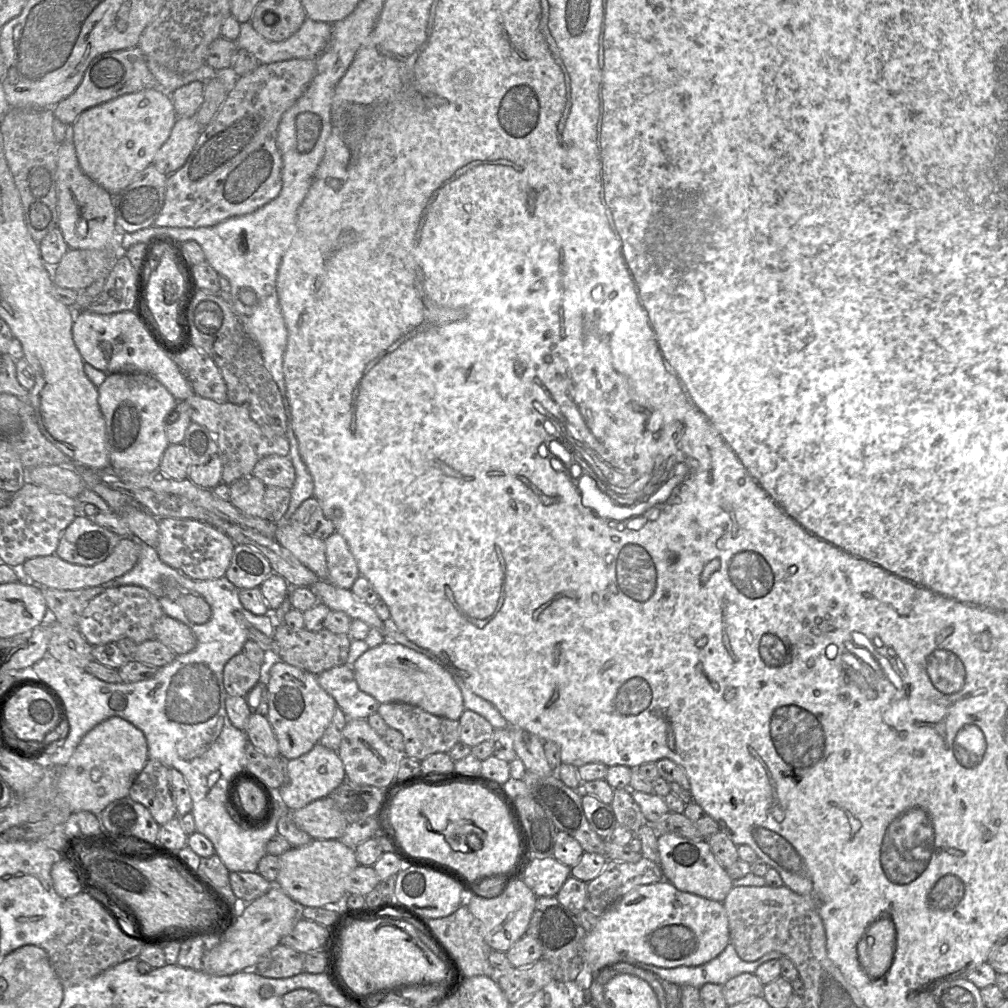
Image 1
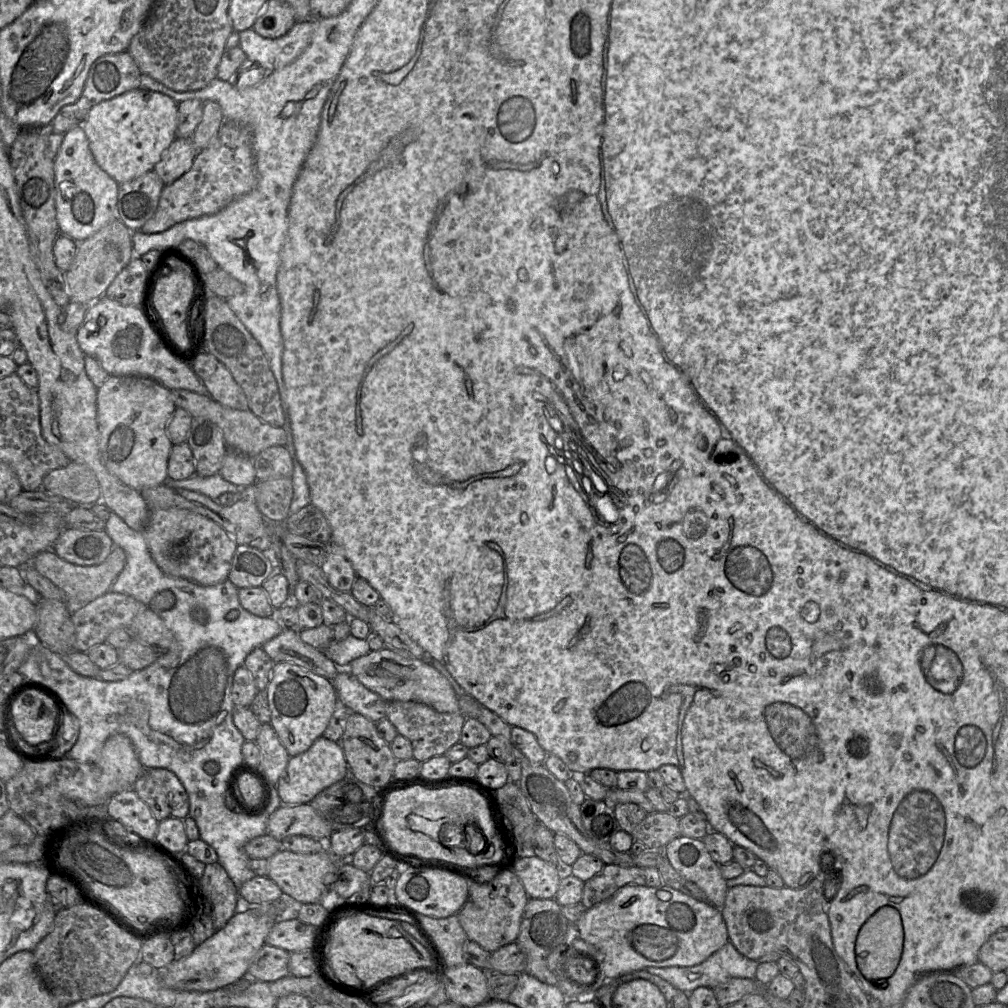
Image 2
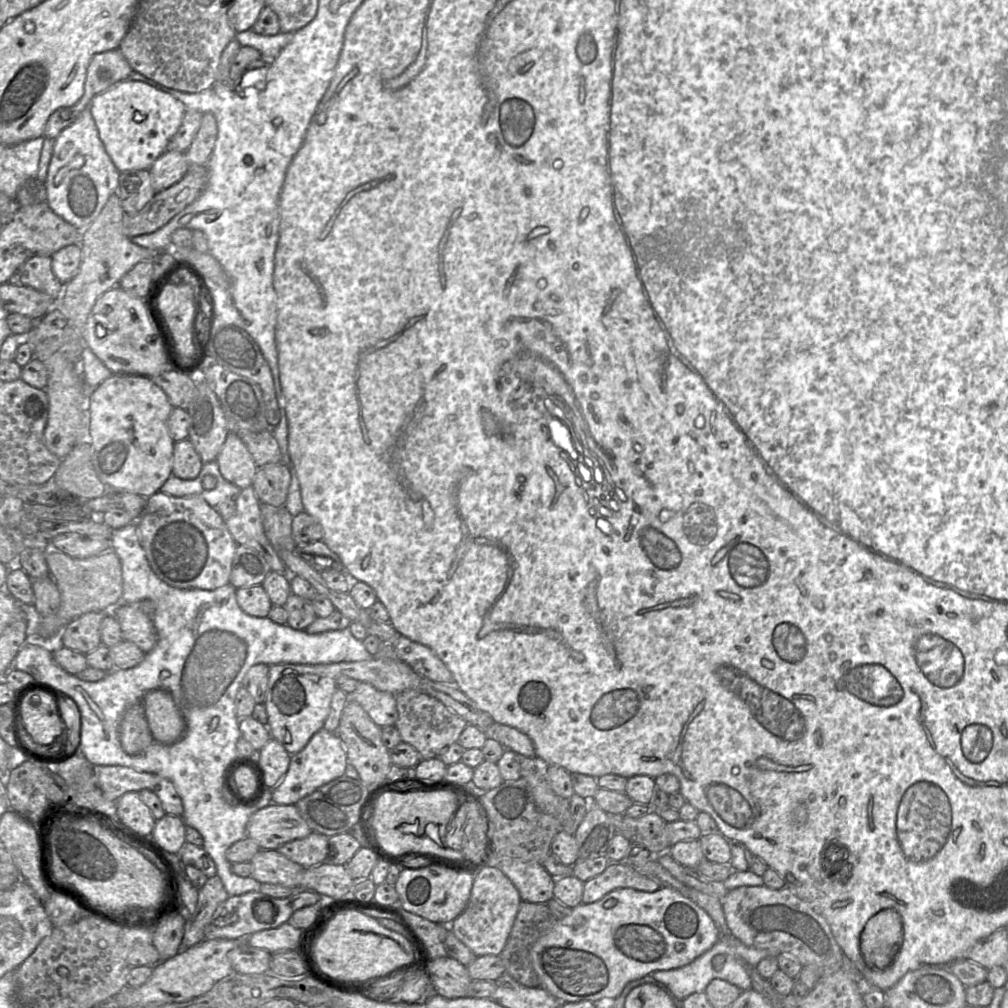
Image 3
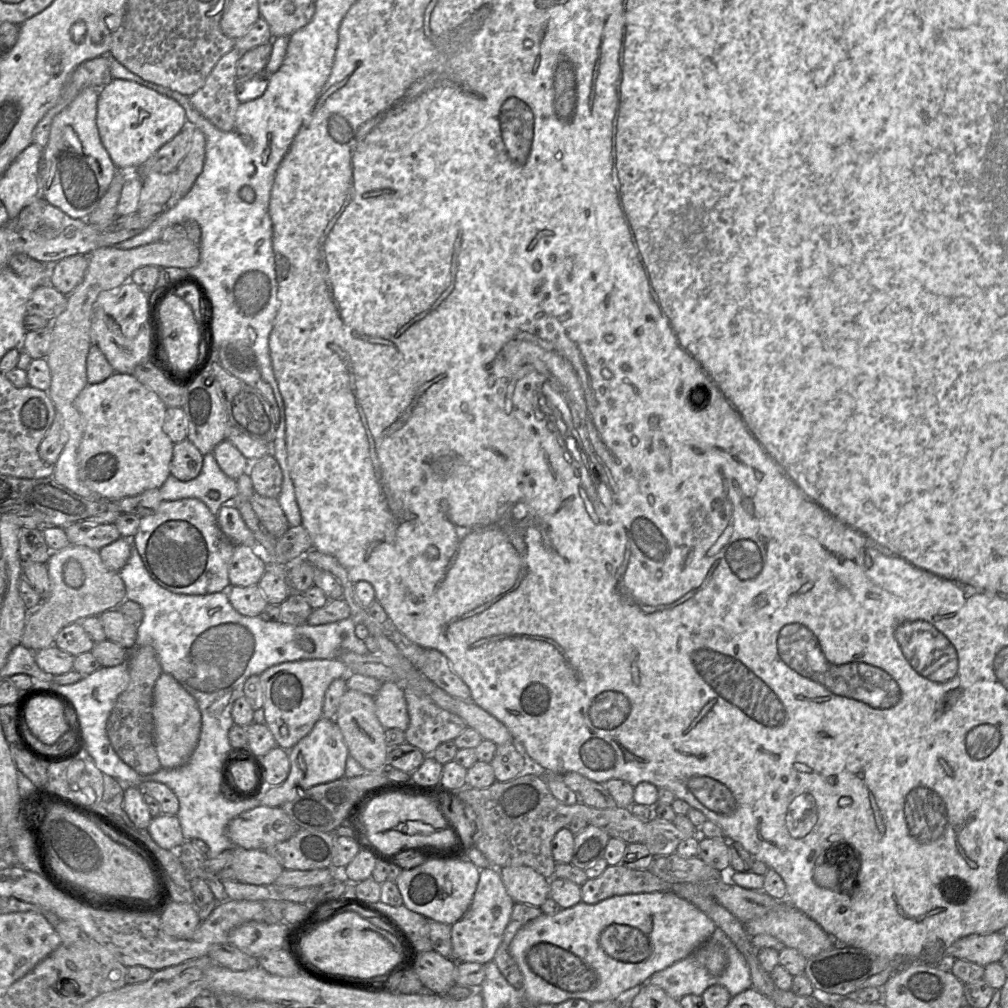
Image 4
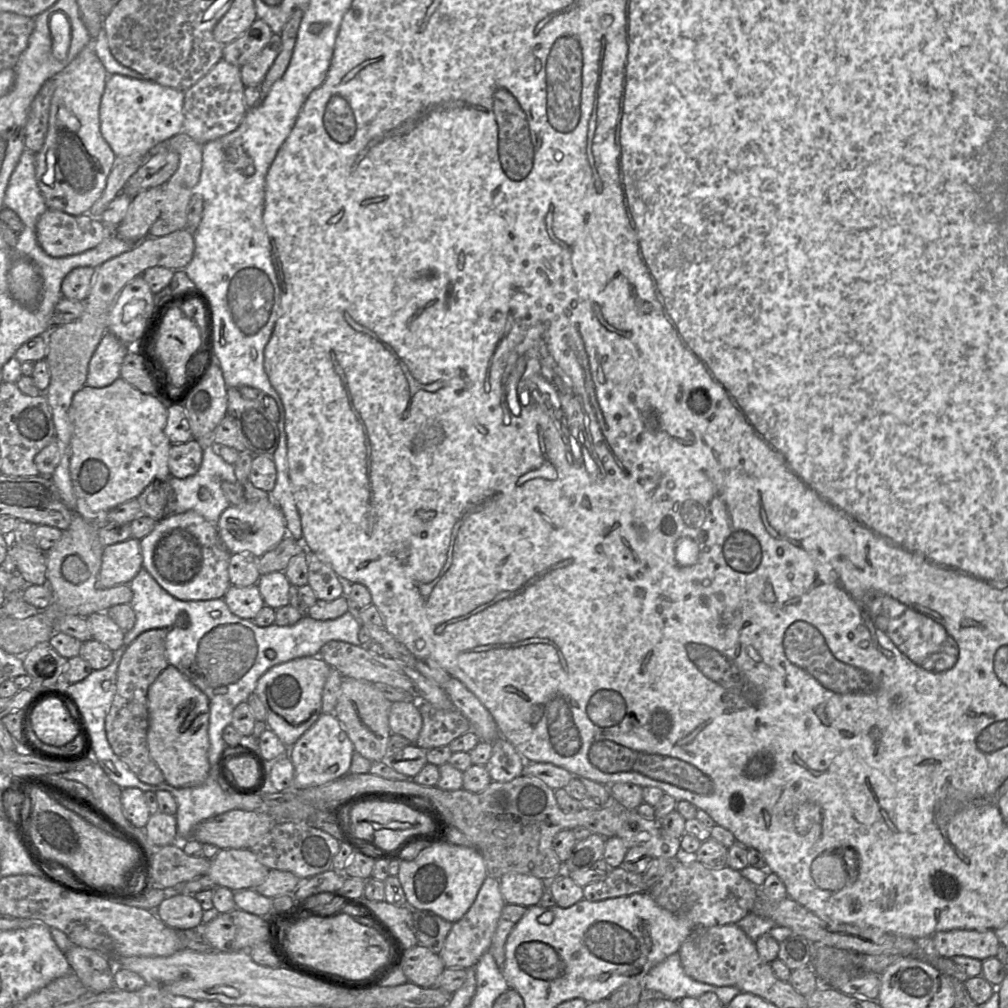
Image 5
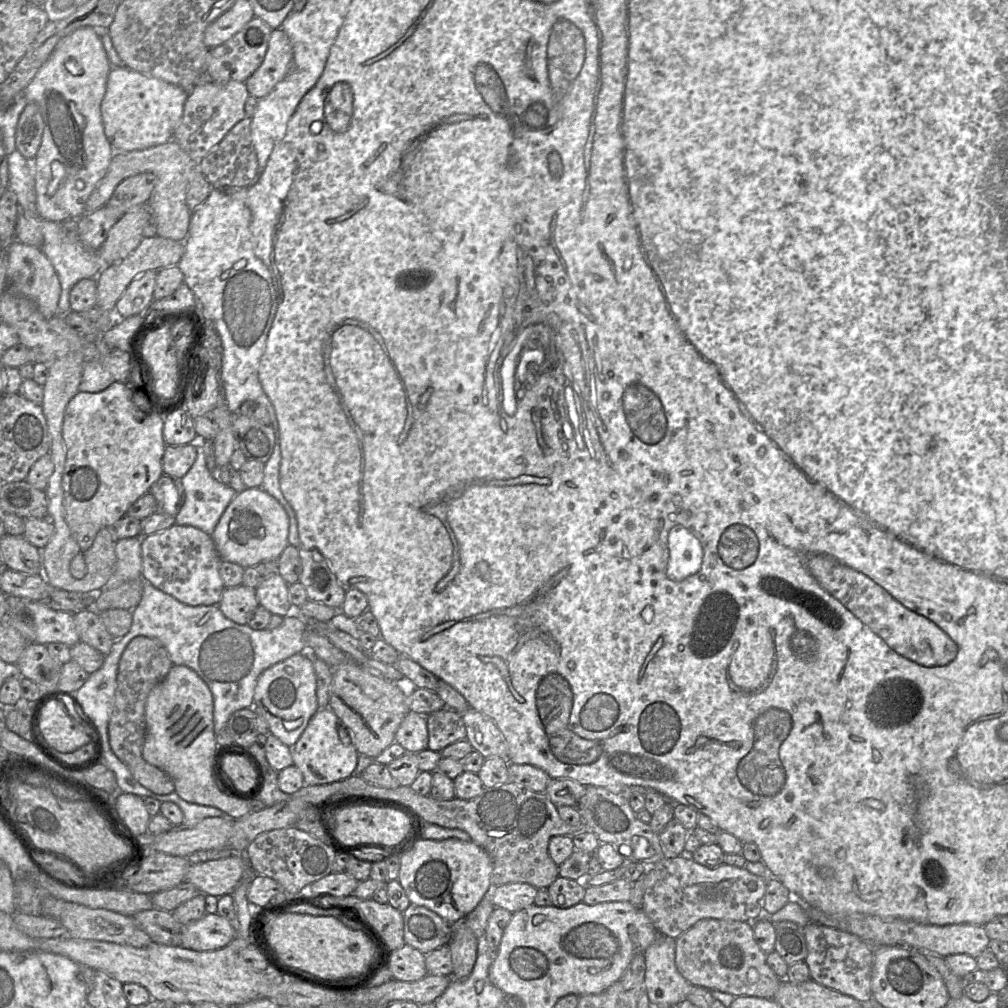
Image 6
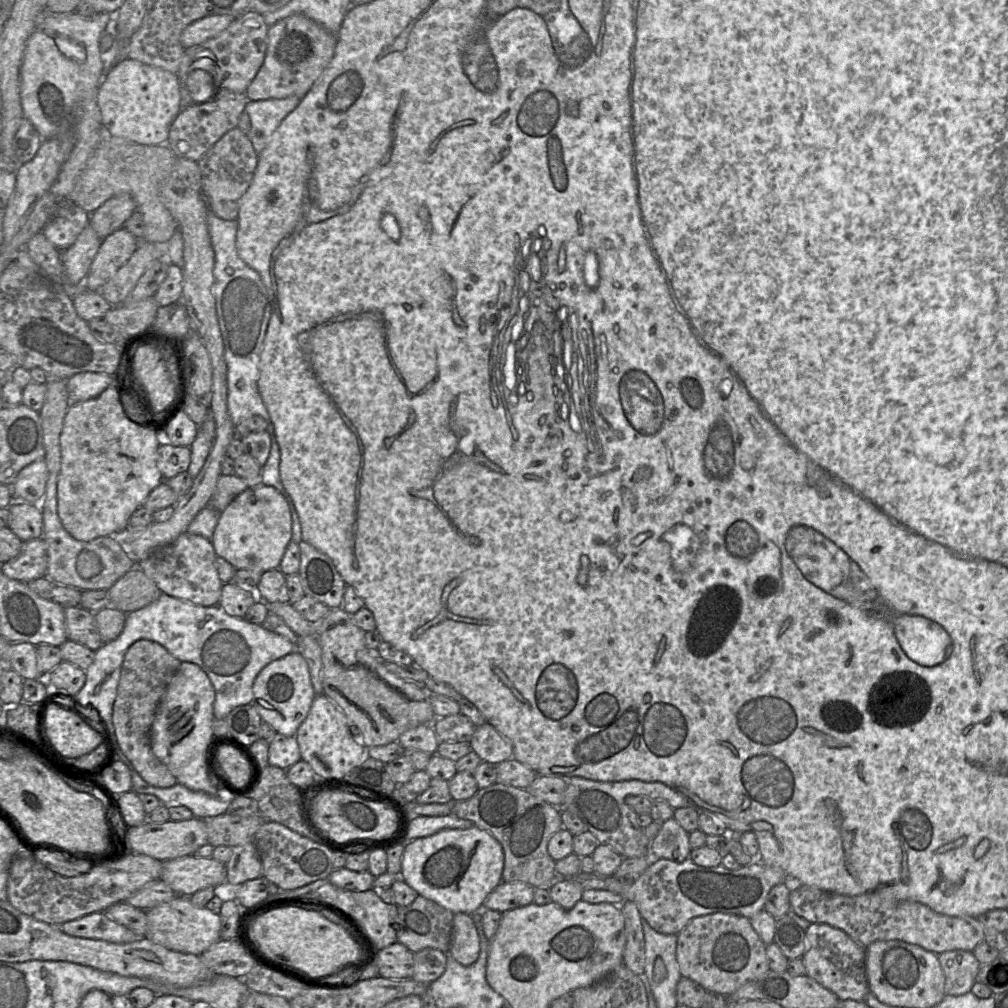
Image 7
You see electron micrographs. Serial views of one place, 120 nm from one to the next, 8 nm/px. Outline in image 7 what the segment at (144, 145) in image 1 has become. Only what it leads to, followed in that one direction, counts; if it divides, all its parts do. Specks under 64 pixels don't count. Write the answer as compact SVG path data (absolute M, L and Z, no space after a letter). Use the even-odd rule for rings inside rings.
M124 58L103 78L97 95L105 132L143 145L168 142L170 125L181 111L181 82L177 74Z

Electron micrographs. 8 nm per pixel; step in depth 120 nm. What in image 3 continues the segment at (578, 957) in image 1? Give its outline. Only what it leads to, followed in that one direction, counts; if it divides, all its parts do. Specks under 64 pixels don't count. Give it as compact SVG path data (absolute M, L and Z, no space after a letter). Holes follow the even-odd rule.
M522 901L503 951L499 954L506 972L526 987L539 987L530 950L534 943L553 926L556 919L546 903Z

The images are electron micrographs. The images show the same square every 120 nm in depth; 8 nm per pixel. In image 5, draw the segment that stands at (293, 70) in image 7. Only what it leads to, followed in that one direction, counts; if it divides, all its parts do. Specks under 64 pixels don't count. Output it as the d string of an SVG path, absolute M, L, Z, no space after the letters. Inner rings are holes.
M273 34L262 51L240 68L245 87L260 86L281 50L281 37Z

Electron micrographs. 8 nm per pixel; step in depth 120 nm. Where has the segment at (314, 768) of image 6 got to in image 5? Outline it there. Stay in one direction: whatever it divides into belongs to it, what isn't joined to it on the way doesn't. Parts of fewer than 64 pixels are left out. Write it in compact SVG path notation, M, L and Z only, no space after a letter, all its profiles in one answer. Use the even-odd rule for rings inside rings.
M322 713L314 724L289 748L294 766L293 790L328 784L349 773L354 745L333 713Z

